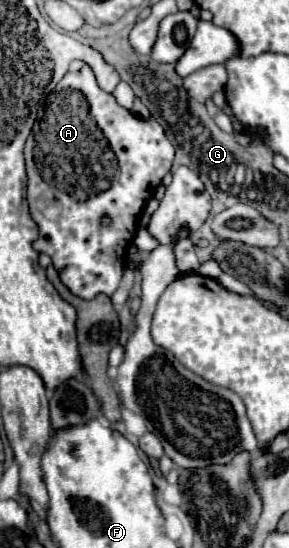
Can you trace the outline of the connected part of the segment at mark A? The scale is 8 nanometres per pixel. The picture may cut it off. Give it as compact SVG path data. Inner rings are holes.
M83 66L79 72L67 72L61 82L53 88L53 92L47 96L45 100L45 108L43 108L43 116L35 120L35 126L33 126L33 132L25 144L25 168L27 168L27 202L29 202L29 210L31 210L31 216L33 220L37 222L39 226L39 238L35 240L33 248L39 252L39 254L47 254L51 256L53 260L53 266L55 270L59 272L59 278L63 280L63 284L67 284L67 288L71 288L71 292L75 292L75 296L79 298L85 298L85 300L91 300L95 298L97 294L107 294L111 296L117 288L119 288L119 282L121 282L121 276L123 276L123 270L125 270L125 254L127 254L127 248L135 236L135 228L137 228L137 220L139 220L139 214L141 210L145 208L147 200L155 194L157 186L161 184L163 176L171 170L173 166L173 158L175 158L175 148L173 144L167 140L165 136L165 130L161 128L161 124L155 120L155 118L149 118L149 120L143 120L139 116L133 116L129 110L125 110L123 106L119 106L113 98L113 94L105 92L99 88L97 80L95 80L95 74L89 66ZM103 214L109 214L113 218L113 224L111 226L101 226L99 218Z

